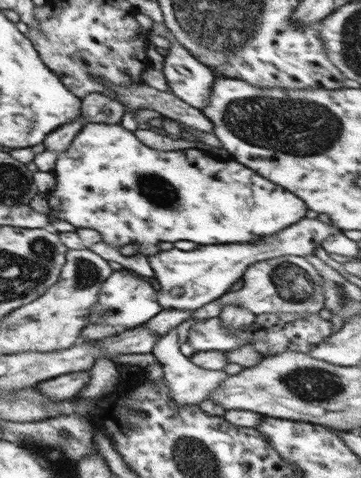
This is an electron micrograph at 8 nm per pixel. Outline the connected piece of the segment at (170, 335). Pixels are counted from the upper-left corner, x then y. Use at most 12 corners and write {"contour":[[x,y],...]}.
{"contour":[[171,329],[151,353],[175,405],[194,405],[229,376],[202,369]]}

